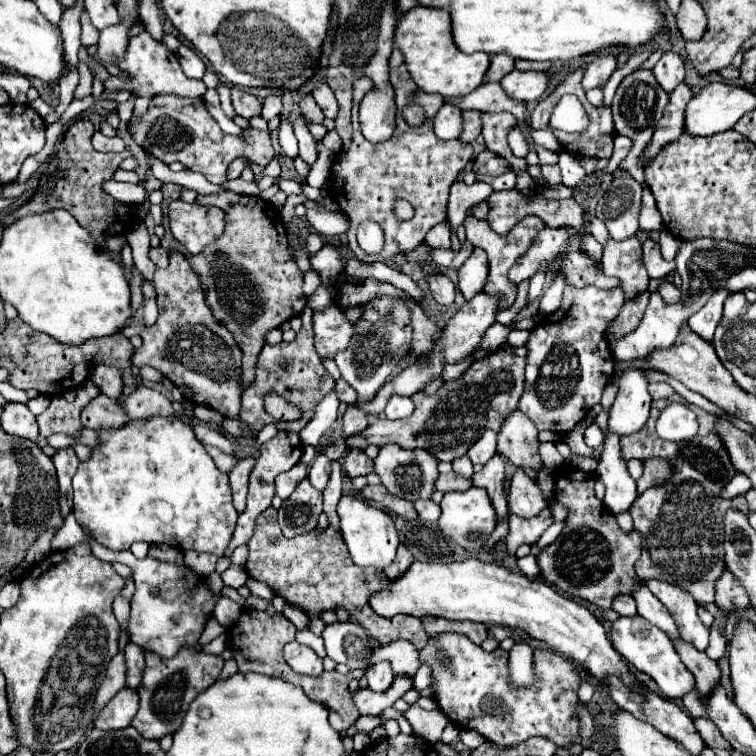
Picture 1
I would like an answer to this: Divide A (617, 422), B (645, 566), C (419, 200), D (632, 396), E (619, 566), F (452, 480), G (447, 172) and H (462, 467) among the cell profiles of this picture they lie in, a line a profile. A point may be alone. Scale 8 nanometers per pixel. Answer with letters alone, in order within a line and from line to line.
A D
B
C G
E
F
H

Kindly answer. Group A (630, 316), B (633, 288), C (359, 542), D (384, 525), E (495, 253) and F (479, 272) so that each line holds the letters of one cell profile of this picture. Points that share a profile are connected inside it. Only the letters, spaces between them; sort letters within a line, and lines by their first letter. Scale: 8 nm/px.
A
B
C D
E
F

